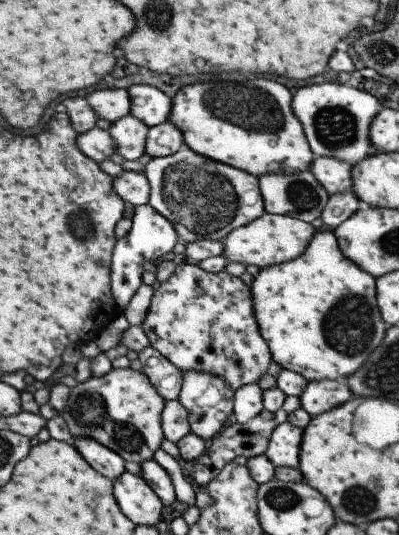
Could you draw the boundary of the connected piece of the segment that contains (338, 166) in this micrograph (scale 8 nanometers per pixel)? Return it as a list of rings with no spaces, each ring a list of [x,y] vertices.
[[[314,156],[309,165],[309,172],[328,193],[332,195],[351,191],[351,165],[333,157]]]

